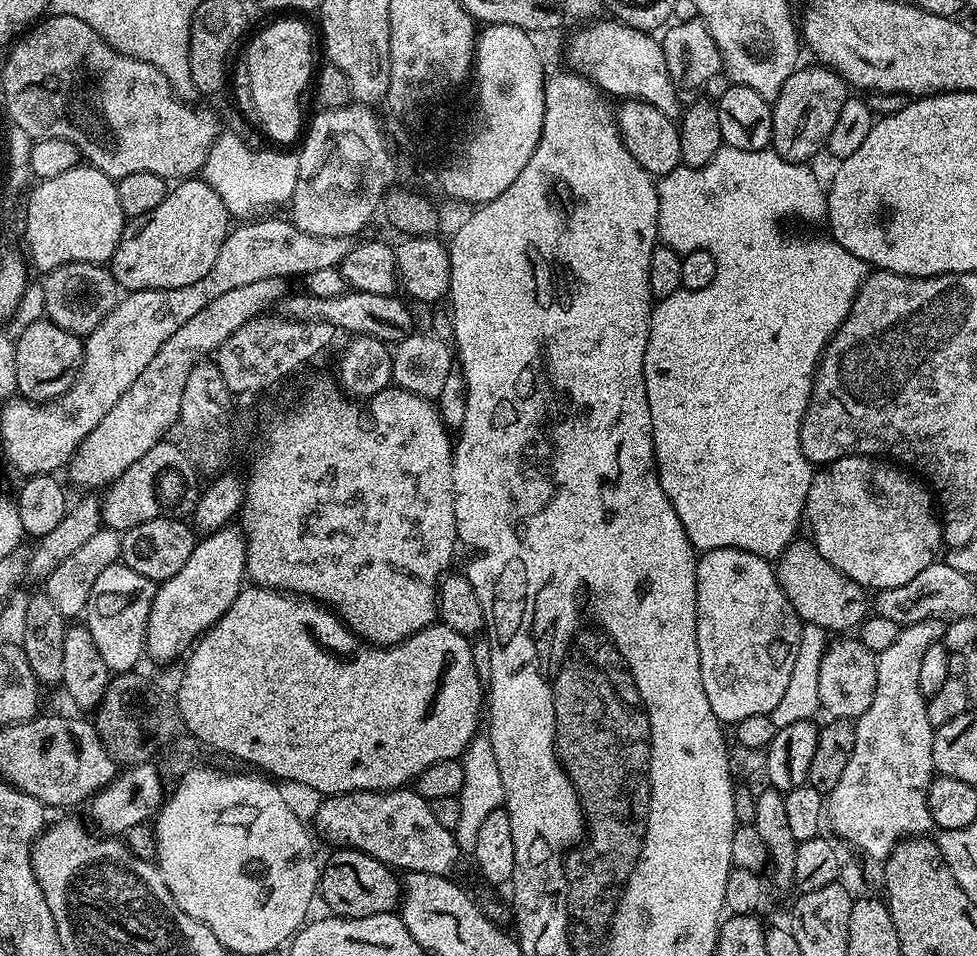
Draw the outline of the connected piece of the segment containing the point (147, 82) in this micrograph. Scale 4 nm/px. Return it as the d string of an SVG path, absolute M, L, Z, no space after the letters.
M49 15L19 37L10 51L4 60L4 104L15 127L33 141L62 138L75 146L91 167L115 181L128 174L158 174L163 180L179 182L203 169L217 113L199 112L184 104L188 102L177 96L157 68L114 50L80 18Z

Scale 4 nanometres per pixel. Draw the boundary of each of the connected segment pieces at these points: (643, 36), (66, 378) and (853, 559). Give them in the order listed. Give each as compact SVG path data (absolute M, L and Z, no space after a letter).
M602 18L587 26L575 29L572 45L568 48L568 60L581 76L588 77L601 92L609 97L620 96L624 100L641 100L662 114L676 118L681 115L682 104L676 101L678 86L666 70L666 54L663 43L655 35L631 28L615 18Z
M43 318L21 329L15 342L14 366L18 369L16 390L23 399L31 400L34 404L47 404L70 390L84 361L86 344L81 337Z
M847 456L846 458L838 459L832 464L825 465L822 469L819 469L812 477L810 493L807 494L805 515L807 521L808 519L810 520L812 526L812 533L810 534L813 544L819 550L819 553L822 554L835 569L846 574L852 581L858 582L866 590L879 591L906 584L908 580L912 580L912 578L917 576L926 566L935 561L937 557L936 552L938 548L942 546L943 527L936 513L936 502L931 489L921 479L912 475L909 471L877 457Z

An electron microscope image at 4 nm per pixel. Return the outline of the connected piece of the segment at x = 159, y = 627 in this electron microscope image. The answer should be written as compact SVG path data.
M229 526L197 539L194 554L190 554L186 566L157 587L144 643L147 659L160 664L176 660L180 655L181 659L216 620L230 610L234 598L238 598L246 584L246 546L243 535L234 528Z

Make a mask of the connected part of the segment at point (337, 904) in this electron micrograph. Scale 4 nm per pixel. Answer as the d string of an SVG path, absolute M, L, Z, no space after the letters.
M336 848L333 856L320 866L319 899L329 908L332 916L343 916L346 920L354 918L370 918L374 914L395 913L402 899L402 880L387 864L378 862L370 854L359 852L356 848Z

